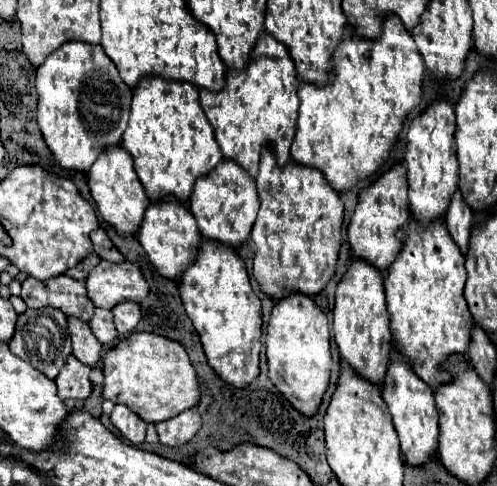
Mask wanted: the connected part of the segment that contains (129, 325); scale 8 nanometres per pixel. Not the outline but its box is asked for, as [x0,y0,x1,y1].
[112,301,142,337]

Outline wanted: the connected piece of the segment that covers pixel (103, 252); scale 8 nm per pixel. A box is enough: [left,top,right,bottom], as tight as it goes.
[92,229,126,263]

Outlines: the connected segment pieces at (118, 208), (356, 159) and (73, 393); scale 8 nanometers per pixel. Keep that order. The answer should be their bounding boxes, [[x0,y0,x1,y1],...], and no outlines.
[[86,145,150,235],[290,13,424,189],[54,355,92,401]]

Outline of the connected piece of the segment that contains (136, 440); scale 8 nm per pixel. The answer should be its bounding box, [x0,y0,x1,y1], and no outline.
[110,403,146,445]

